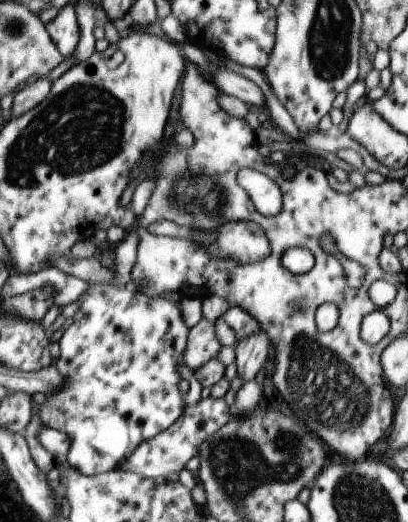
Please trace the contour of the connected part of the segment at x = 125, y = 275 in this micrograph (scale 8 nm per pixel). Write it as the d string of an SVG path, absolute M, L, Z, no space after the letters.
M136 225L115 249L114 279L109 284L88 283L89 290L80 299L81 308L74 315L75 322L64 331L59 341L60 357L56 366L66 377L66 382L61 390L47 396L46 403L40 407L40 418L47 428L71 436L66 461L86 476L119 469L119 462L131 455L140 443L175 423L186 407L178 388L183 378L177 373L176 365L182 364L190 329L185 326L179 302L148 296L131 279L138 241Z

